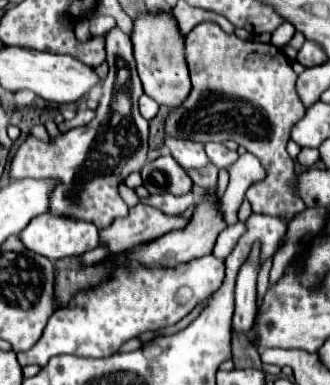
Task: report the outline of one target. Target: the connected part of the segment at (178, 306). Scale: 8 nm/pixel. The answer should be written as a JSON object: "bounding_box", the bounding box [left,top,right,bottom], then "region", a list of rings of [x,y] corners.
{"bounding_box":[18,255,224,367],"region":[[[206,255],[200,259],[194,259],[186,265],[178,265],[174,269],[146,269],[142,265],[130,265],[128,269],[118,269],[110,281],[102,281],[98,289],[92,289],[90,293],[78,293],[70,307],[56,309],[52,317],[48,319],[48,325],[44,329],[44,335],[40,341],[18,355],[20,365],[40,365],[44,367],[50,357],[54,355],[76,355],[76,357],[110,357],[120,351],[120,347],[146,331],[158,331],[164,327],[170,327],[178,323],[182,317],[186,317],[200,301],[204,301],[208,295],[212,295],[218,285],[224,281],[224,261],[216,259],[214,255]]]}

